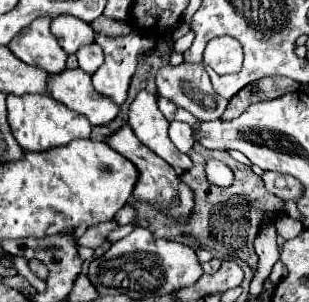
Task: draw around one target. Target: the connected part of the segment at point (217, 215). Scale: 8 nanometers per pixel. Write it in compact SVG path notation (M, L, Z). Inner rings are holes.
M194 144L192 152L188 156L194 162L194 166L188 172L184 172L180 178L194 190L194 202L196 202L196 206L194 206L194 212L190 216L190 220L186 224L176 224L176 222L168 220L166 214L160 214L152 206L142 204L142 210L136 210L136 218L134 218L132 224L134 226L144 226L144 228L148 226L148 230L156 238L166 238L166 240L172 240L180 232L182 234L186 232L186 234L198 238L210 250L214 250L218 254L224 254L224 256L238 256L244 262L248 262L252 268L256 268L258 256L254 252L252 242L258 236L260 226L264 226L268 222L274 222L278 218L278 214L286 214L284 202L278 200L276 196L272 196L264 188L262 178L256 176L250 166L238 164L228 154L228 150L206 150L200 144ZM208 158L220 158L224 164L228 164L232 168L232 172L234 172L234 184L232 186L228 186L228 188L216 188L216 186L208 184L208 180L204 176L204 164L206 164Z

